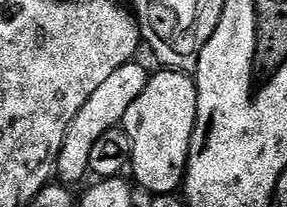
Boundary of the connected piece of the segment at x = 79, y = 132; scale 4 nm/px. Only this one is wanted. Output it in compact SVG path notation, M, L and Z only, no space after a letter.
M131 60L123 67L119 67L119 71L111 74L91 95L91 99L87 99L87 103L79 107L79 115L71 119L71 127L67 127L67 139L63 139L63 147L57 156L55 170L56 176L66 186L76 186L76 181L90 176L91 150L95 148L95 142L107 131L118 128L124 122L131 103L135 103L135 99L143 95L143 87L147 87L151 73L150 70L147 71L137 64L136 60Z

